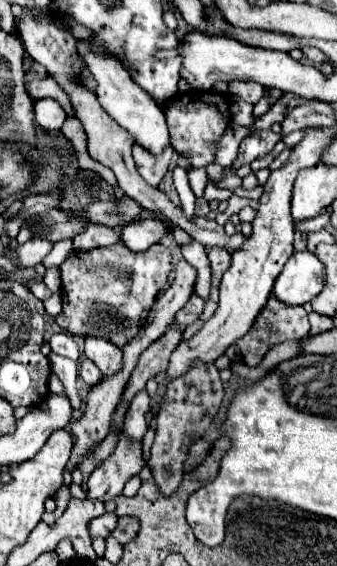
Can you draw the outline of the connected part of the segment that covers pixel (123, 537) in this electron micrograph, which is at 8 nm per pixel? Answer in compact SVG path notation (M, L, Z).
M120 517L116 529L112 531L112 535L118 539L118 543L124 545L124 543L128 543L130 539L136 537L138 525L140 525L140 523L136 523L136 519L132 519L132 517Z

